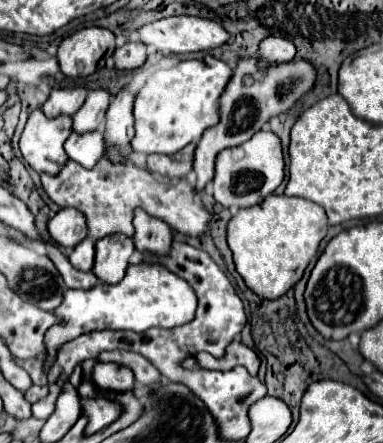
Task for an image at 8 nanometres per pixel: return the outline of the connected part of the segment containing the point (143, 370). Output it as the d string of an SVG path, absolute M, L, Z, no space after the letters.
M126 350L104 352L98 356L98 362L126 364L126 368L130 368L136 380L142 384L154 384L156 380L160 380L160 372L154 368L154 364L150 364L150 360L146 360L142 354L136 354L136 352L126 352Z

